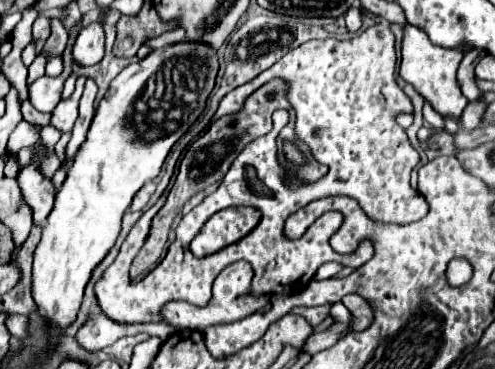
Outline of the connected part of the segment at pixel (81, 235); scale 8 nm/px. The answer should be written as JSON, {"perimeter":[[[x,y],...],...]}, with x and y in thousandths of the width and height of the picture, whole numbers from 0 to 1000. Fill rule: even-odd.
{"perimeter":[[[366,108],[333,125],[329,136],[309,136],[297,157],[261,173],[224,222],[216,255],[192,298],[176,379],[164,390],[131,493],[111,531],[111,558],[87,607],[87,640],[71,678],[67,808],[79,840],[87,840],[83,851],[103,873],[107,894],[123,894],[152,867],[172,770],[180,764],[188,726],[232,661],[244,623],[244,591],[265,558],[269,531],[293,493],[317,482],[349,390],[414,298],[438,195],[442,146],[434,130],[410,114]],[[301,222],[325,228],[313,249],[321,255],[321,282],[329,287],[321,293],[321,309],[329,320],[345,320],[345,341],[337,336],[337,363],[297,385],[285,374],[269,320],[273,282],[297,255]]]}

